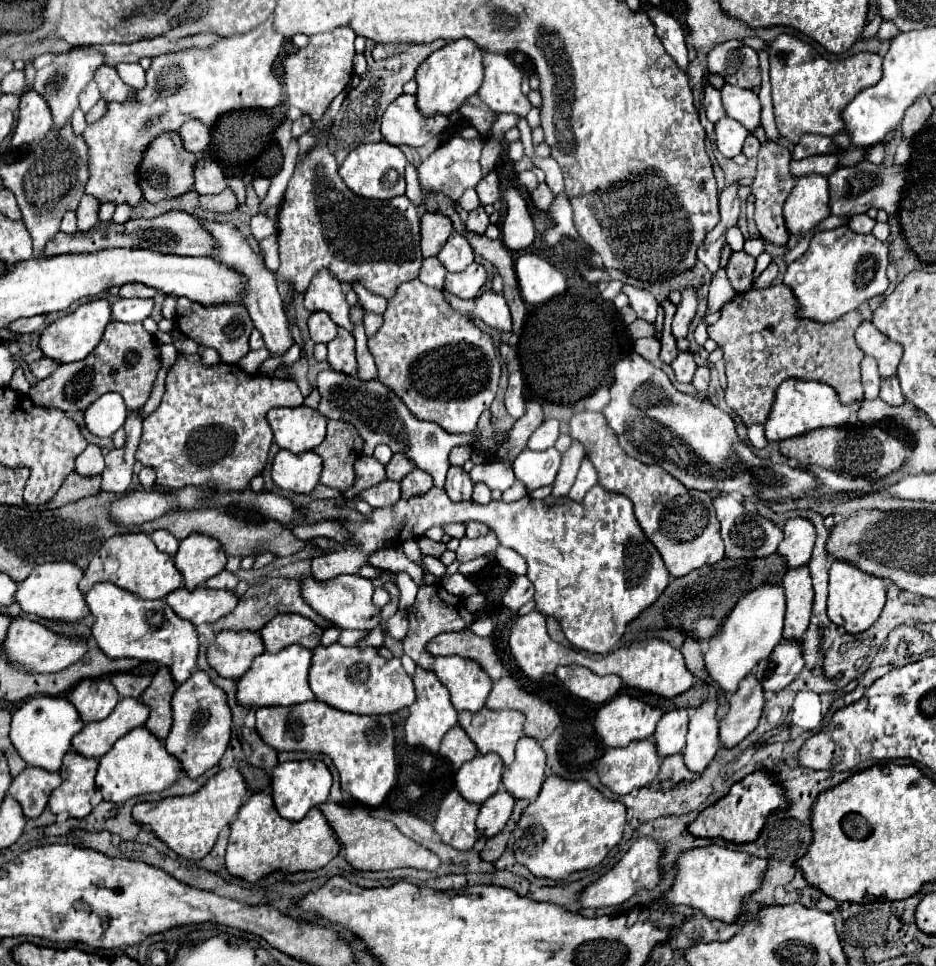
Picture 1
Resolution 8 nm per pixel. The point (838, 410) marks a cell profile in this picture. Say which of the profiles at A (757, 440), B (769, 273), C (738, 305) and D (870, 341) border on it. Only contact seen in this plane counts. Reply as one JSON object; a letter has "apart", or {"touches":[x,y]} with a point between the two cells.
{"A":{"touches":[764,435]},"B":"apart","C":{"touches":[807,380]},"D":"apart"}

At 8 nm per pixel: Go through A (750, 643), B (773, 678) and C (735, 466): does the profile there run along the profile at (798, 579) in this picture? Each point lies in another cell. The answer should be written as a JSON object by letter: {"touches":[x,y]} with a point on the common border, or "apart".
{"A":{"touches":[785,608]},"B":{"touches":[793,636]},"C":"apart"}

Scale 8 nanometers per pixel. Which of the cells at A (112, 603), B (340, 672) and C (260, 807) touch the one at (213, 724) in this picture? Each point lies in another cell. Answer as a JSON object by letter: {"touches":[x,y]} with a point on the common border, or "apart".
{"A":{"touches":[188,677]},"B":"apart","C":"apart"}

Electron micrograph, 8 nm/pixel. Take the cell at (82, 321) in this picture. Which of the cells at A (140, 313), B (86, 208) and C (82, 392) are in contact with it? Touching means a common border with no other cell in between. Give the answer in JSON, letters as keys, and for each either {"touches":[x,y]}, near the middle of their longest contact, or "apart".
{"A":{"touches":[111,311]},"B":"apart","C":{"touches":[93,348]}}

